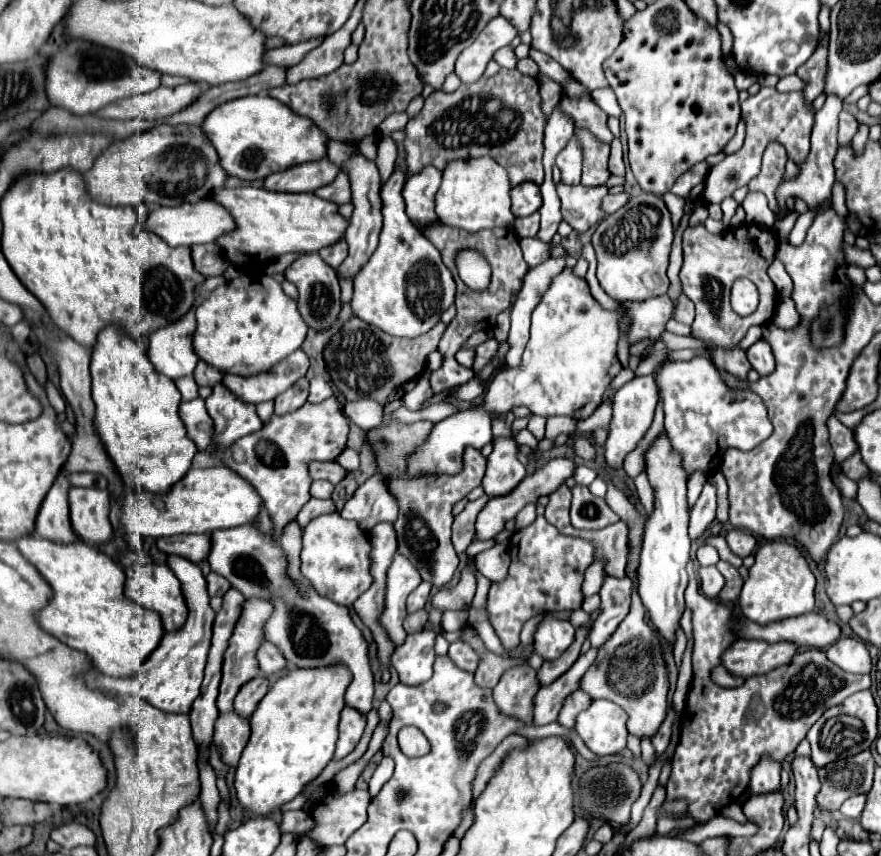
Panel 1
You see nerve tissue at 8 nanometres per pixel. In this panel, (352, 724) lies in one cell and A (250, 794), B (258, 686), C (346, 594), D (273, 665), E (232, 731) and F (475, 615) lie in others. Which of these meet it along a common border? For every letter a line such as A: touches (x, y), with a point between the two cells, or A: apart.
A: touches (337, 732)
B: apart
C: apart
D: apart
E: apart
F: apart

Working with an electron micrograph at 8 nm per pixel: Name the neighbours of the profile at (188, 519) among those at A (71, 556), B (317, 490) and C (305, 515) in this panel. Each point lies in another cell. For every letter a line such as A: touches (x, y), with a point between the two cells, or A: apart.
A: apart
B: apart
C: apart

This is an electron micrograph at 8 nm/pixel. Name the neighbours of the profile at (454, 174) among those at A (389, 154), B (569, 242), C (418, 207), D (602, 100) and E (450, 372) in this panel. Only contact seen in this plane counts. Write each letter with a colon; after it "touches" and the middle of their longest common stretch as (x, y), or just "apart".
A: apart
B: apart
C: touches (434, 197)
D: apart
E: touches (472, 232)

